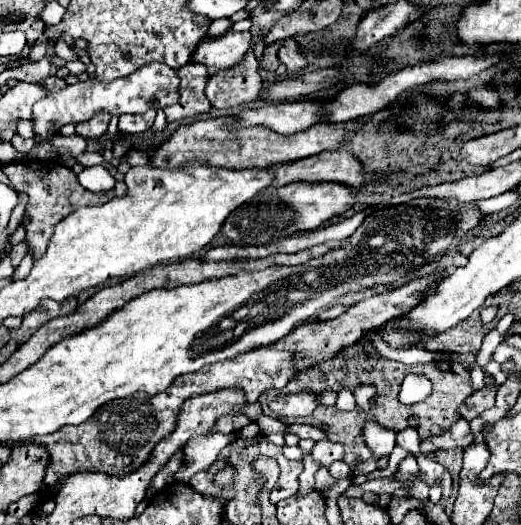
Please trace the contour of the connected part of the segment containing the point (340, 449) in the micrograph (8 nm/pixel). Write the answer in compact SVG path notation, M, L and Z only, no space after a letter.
M318 440L312 448L312 456L322 464L330 466L334 460L340 460L344 456L344 446L330 440Z

